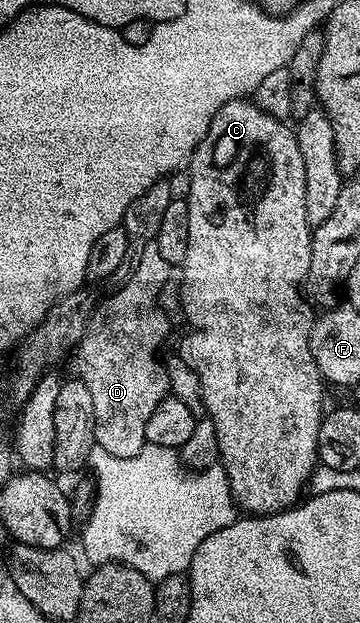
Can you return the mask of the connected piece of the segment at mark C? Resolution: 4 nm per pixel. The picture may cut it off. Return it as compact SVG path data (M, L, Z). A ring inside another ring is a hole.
M248 98L243 100L231 100L222 106L222 110L218 110L218 114L214 114L214 118L210 122L210 130L206 130L206 134L202 138L202 142L198 142L198 146L194 150L190 161L190 167L187 169L188 175L188 193L186 199L188 201L188 213L190 214L190 242L186 250L186 258L182 265L184 271L184 280L179 281L180 285L180 302L182 305L183 319L188 319L188 324L193 328L193 332L181 342L178 348L178 354L186 362L186 366L190 366L190 370L194 370L194 374L198 374L198 382L200 383L200 397L204 403L204 412L214 422L214 434L218 434L218 454L220 459L218 461L219 467L226 470L226 478L230 482L230 490L232 497L236 499L237 509L243 510L245 513L254 516L268 516L271 512L285 512L287 508L293 507L305 495L306 485L311 481L312 471L318 467L318 457L320 451L318 450L318 434L320 433L320 424L325 418L326 407L324 408L324 388L326 389L326 381L321 376L318 366L314 362L314 354L312 347L308 341L309 335L312 330L312 321L314 319L314 308L311 303L306 299L302 289L304 286L304 279L308 276L310 270L310 250L312 249L312 233L313 227L309 224L306 218L306 166L302 166L302 152L298 150L298 142L296 141L295 131L291 127L287 128L284 125L285 121L279 116L272 116L269 112L262 110Z

